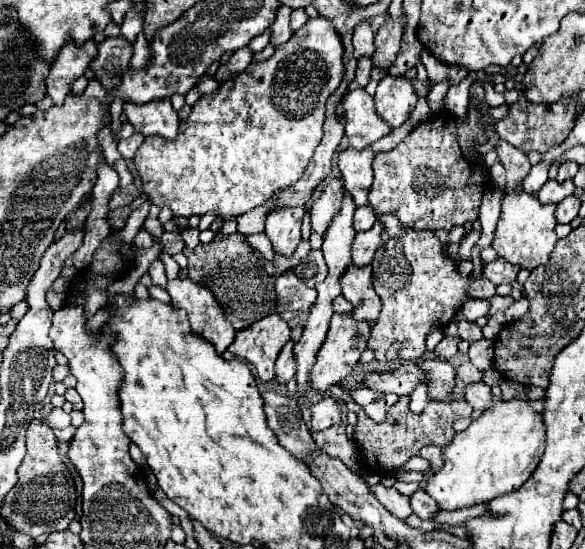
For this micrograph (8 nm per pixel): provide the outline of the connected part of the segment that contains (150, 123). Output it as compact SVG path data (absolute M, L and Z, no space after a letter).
M159 99L147 105L127 103L123 111L129 117L129 123L135 127L135 131L143 135L159 135L169 141L177 137L179 117L171 107L169 99Z

